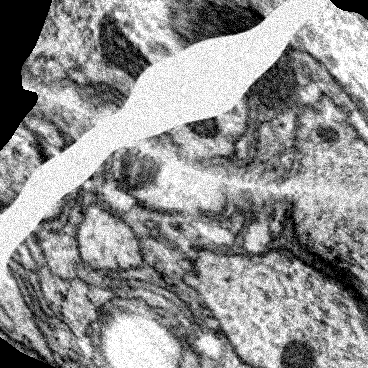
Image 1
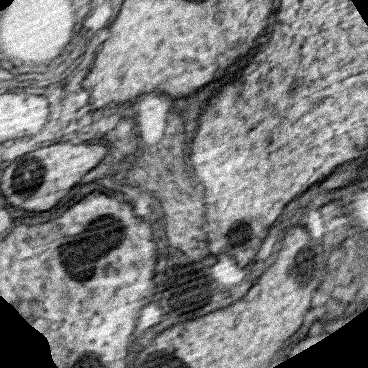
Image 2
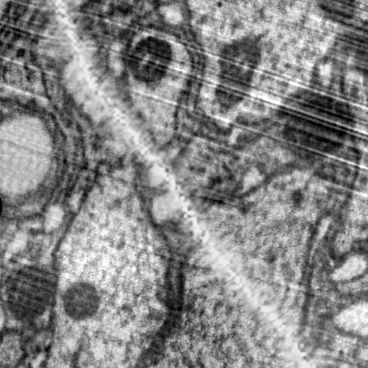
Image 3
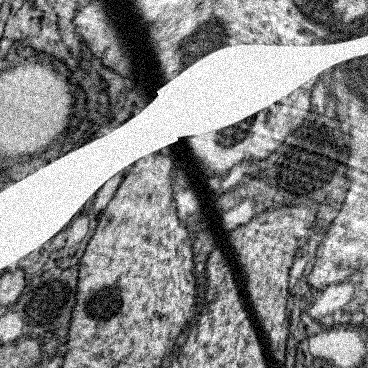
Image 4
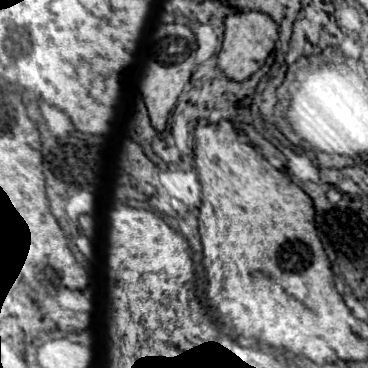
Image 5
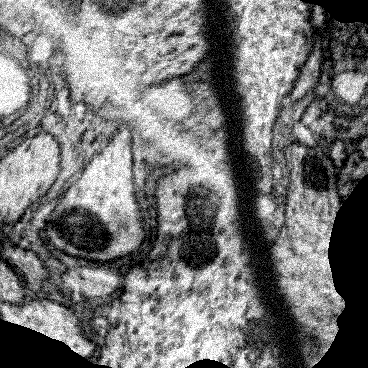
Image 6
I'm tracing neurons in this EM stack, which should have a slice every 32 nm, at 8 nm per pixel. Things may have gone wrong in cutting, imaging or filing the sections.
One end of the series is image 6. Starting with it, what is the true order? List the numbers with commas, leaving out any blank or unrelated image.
6, 2, 5, 1, 3, 4

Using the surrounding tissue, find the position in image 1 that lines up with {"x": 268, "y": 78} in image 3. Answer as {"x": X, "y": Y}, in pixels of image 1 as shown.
{"x": 133, "y": 22}

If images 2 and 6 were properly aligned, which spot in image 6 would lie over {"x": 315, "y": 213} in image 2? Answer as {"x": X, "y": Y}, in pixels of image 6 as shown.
{"x": 300, "y": 125}

